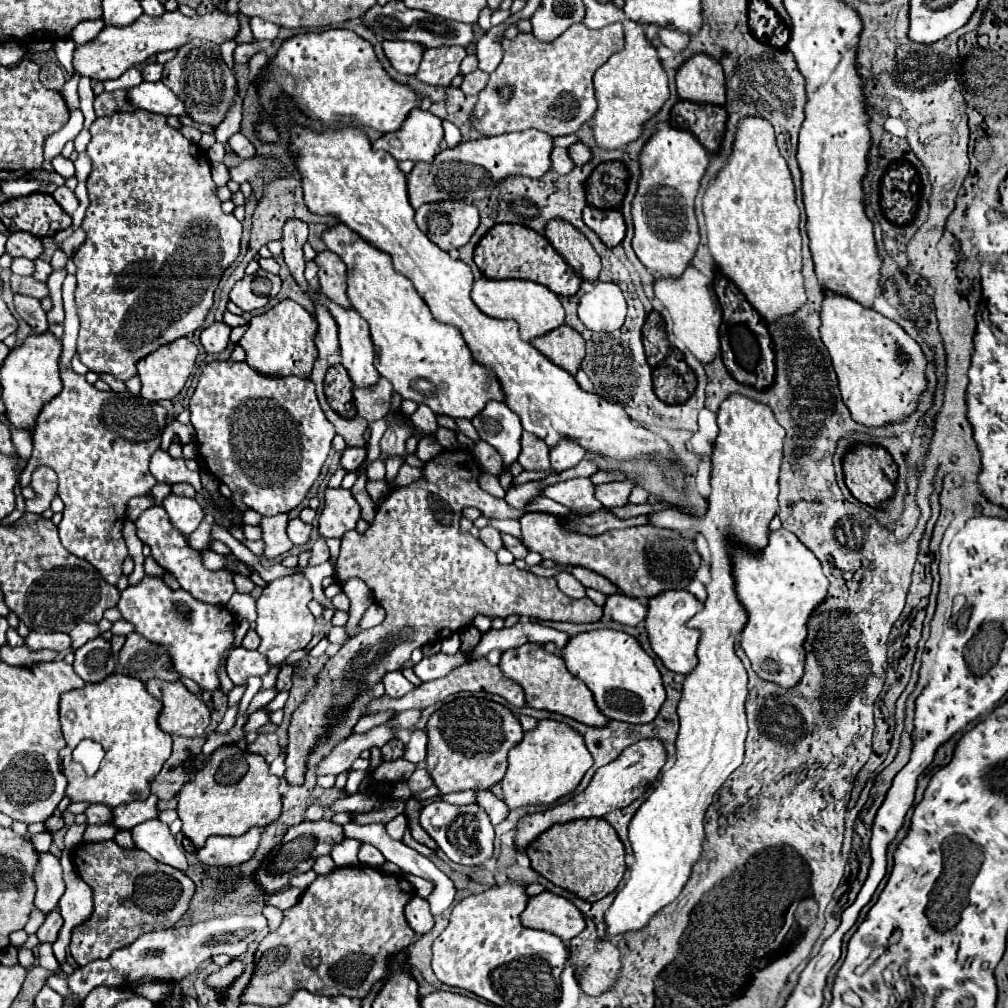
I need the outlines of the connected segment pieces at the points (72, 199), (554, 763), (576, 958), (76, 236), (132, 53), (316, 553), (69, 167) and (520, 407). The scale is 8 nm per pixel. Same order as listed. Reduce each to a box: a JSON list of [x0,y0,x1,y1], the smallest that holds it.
[[53,186,79,214],[501,720,593,808],[567,916,619,996],[61,228,85,256],[73,10,239,80],[309,538,329,566],[53,154,75,178],[291,126,687,494]]

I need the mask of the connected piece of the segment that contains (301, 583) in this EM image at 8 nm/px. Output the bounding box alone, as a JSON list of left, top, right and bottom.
[255,576,315,664]

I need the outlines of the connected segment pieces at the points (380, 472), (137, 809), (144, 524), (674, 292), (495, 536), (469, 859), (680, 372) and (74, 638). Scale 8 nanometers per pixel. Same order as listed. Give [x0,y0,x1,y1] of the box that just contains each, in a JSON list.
[[367,459,385,480],[111,796,159,830],[135,506,235,604],[653,264,721,364],[479,526,503,552],[419,800,495,866],[653,348,695,404],[69,622,99,652]]

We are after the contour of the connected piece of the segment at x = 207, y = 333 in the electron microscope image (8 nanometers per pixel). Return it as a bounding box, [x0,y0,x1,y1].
[199,322,231,354]

